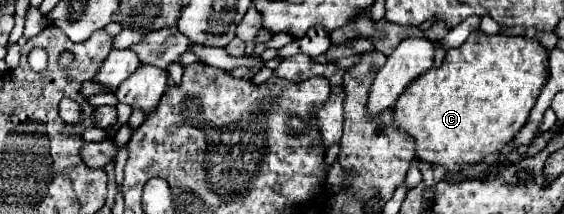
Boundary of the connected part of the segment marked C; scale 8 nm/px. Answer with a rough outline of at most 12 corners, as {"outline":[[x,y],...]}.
{"outline":[[472,32],[394,106],[460,172],[528,122],[548,52]]}

